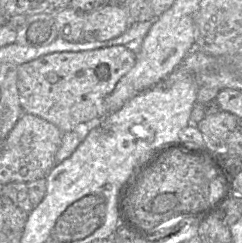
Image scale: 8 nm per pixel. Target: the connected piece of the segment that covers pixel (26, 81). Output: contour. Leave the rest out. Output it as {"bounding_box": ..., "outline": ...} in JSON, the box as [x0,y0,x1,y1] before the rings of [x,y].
{"bounding_box":[17,45,136,132],"outline":[[[122,45],[104,47],[83,52],[54,52],[18,66],[17,88],[23,111],[33,114],[57,126],[62,132],[73,130],[80,124],[95,123],[105,114],[105,97],[136,62],[133,48]]]}

